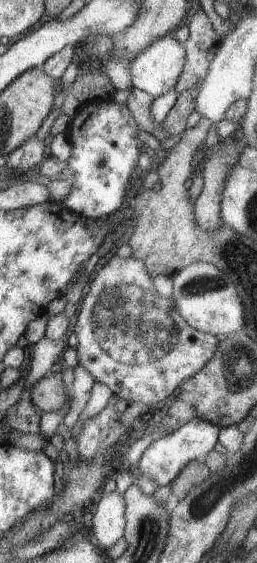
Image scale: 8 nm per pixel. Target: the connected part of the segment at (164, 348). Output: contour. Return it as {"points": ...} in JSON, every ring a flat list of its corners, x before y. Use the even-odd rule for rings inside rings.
{"points":[[113,256,101,269,99,269,97,276,93,279,89,291,82,297,81,302,77,307,77,321,75,323,75,335,78,343,76,347,76,354,78,355,78,363,83,365,83,369,91,374,95,382,105,383,112,393,120,398,129,400,131,403,137,402,143,408,157,408,161,403,169,397,180,385,193,377,204,365,214,356,218,343,221,341,220,337,215,337,213,334,208,334,199,330,194,330,187,322,184,321,183,316,177,311,176,303,173,302,172,297,159,294,159,291,152,285,152,275,147,271,145,264,133,256,119,257]]}

